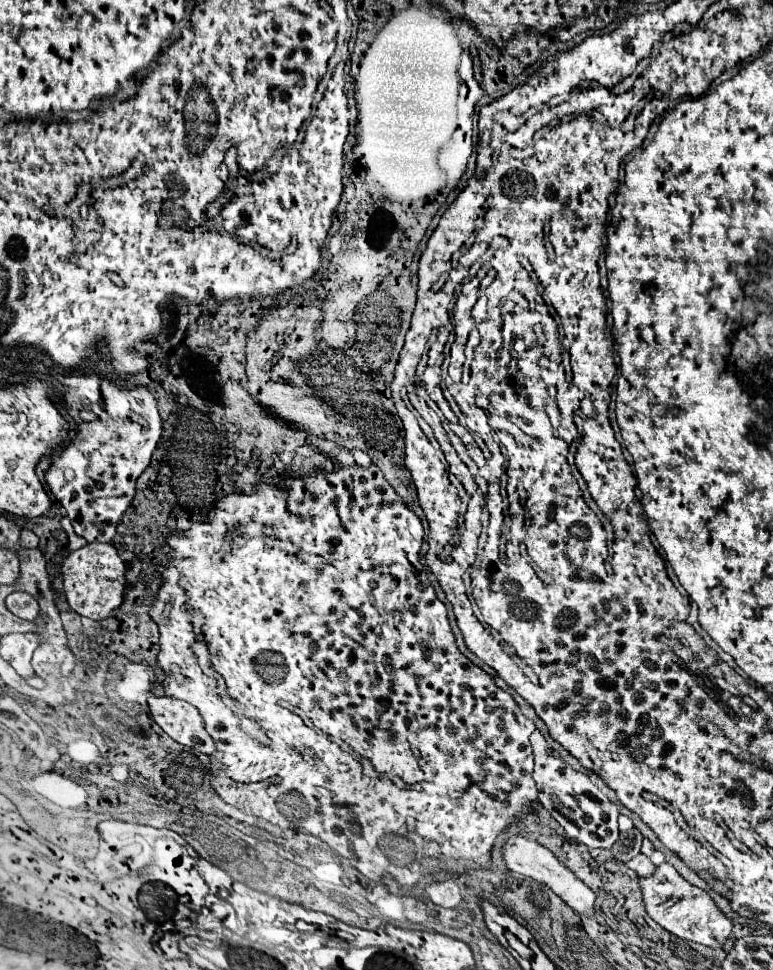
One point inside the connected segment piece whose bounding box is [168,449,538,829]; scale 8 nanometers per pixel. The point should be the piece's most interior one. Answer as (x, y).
(361, 643)

